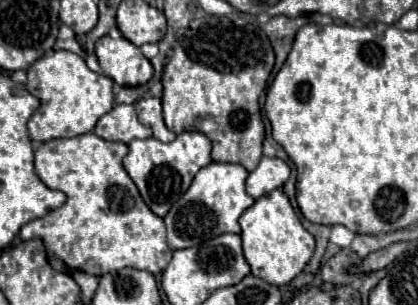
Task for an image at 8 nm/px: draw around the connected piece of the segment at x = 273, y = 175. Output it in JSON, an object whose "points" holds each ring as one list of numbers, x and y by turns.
{"points":[[263,151,263,159,259,163,259,167,255,171,249,173,247,177,247,193,253,197,253,199,259,199,261,195,273,191,273,189,279,189,285,185,285,181,289,179,289,165,283,161,283,159,277,159,277,157,270,157,270,151]]}

